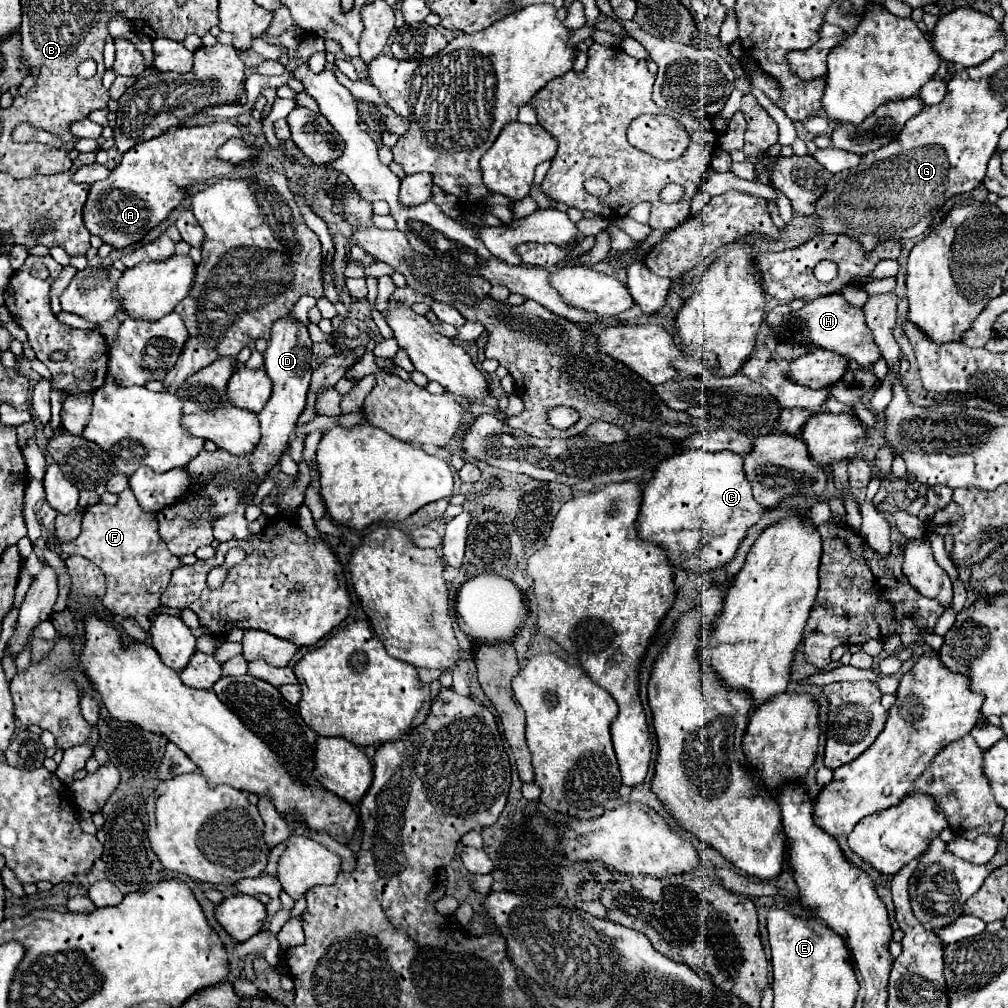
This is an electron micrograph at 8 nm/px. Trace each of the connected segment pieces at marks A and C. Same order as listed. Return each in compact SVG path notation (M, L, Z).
M216 121L212 125L184 125L178 129L172 129L160 137L154 137L150 141L138 143L130 151L122 155L122 163L116 165L112 175L104 181L96 181L90 185L88 201L84 205L84 225L92 235L98 235L104 243L110 243L116 249L128 247L136 241L140 241L152 227L156 227L160 221L168 217L168 213L178 207L178 203L184 197L184 191L188 185L202 183L212 177L230 177L234 171L232 163L220 161L216 157L216 149L230 137L240 137L242 131L236 123L232 121Z
M688 449L672 459L664 459L656 469L656 475L644 485L642 507L638 515L640 537L666 549L676 569L712 571L728 563L748 529L764 515L764 507L752 497L752 483L744 473L744 459L732 451L710 453L702 449Z

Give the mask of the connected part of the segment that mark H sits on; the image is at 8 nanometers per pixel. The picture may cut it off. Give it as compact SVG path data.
M838 293L826 295L826 297L820 297L820 299L814 299L814 301L806 303L802 309L794 311L790 319L792 319L792 325L800 327L800 331L806 333L806 337L812 341L812 347L830 349L838 355L854 359L864 369L870 369L880 357L880 349L874 343L870 329L866 327L862 307L854 307L852 303L848 303Z

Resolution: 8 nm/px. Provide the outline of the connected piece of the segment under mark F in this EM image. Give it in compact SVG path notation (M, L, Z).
M124 489L118 495L116 505L90 505L84 511L82 531L80 535L62 545L66 555L82 555L94 565L98 565L106 577L106 595L102 599L104 607L112 615L132 617L142 631L148 631L152 619L156 617L156 609L160 607L160 595L164 593L170 575L176 567L184 563L170 555L168 547L158 535L158 519L156 513L146 513L140 509L134 493Z

